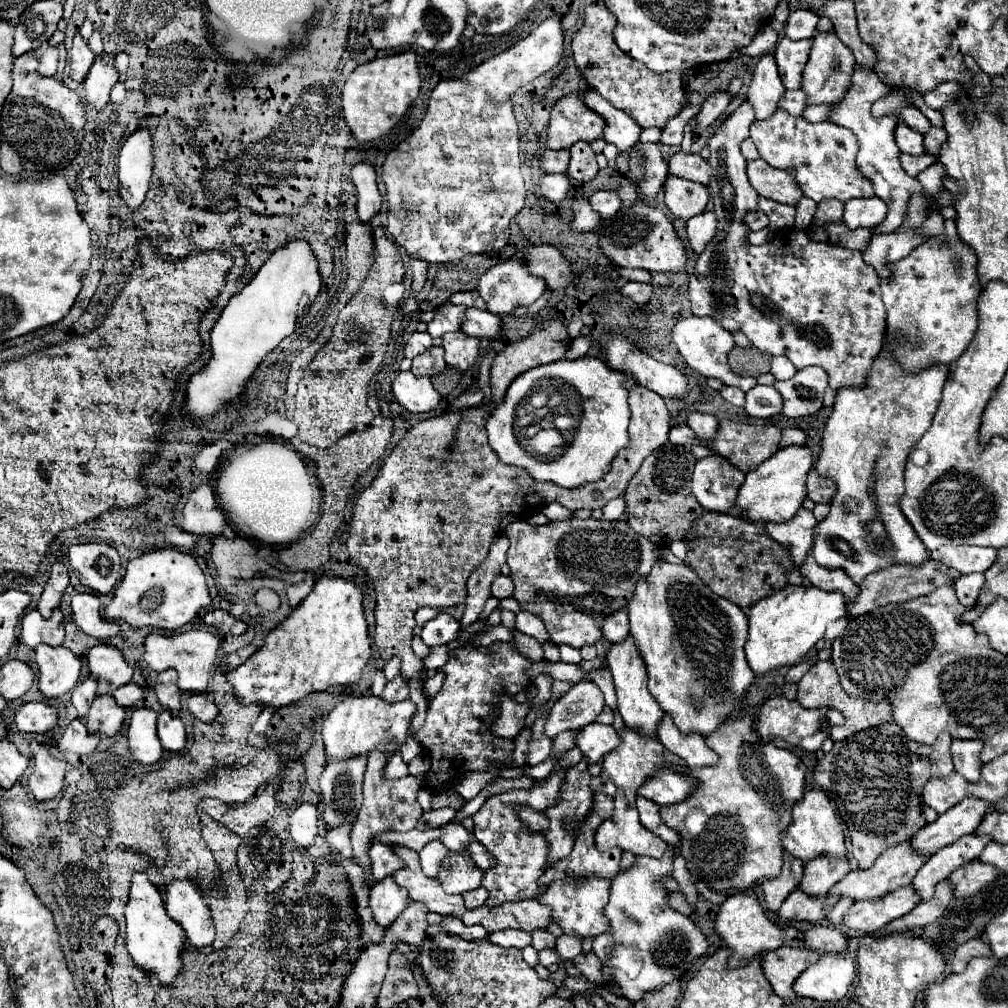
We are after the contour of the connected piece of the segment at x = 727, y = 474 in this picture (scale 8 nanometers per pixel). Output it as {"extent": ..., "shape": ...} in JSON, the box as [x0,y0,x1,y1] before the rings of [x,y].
{"extent":[693,453,745,513],"shape":[[[711,453],[695,463],[693,471],[693,495],[707,511],[727,513],[735,505],[737,489],[743,483],[745,473],[735,469],[725,457]]]}

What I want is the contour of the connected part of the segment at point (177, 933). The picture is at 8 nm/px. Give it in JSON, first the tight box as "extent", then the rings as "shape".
{"extent":[125,873,185,987],"shape":[[[133,873],[129,903],[125,907],[125,919],[127,919],[127,949],[135,965],[147,975],[157,977],[163,987],[171,987],[175,977],[183,969],[181,955],[185,953],[185,933],[181,925],[167,915],[159,889],[147,879],[145,873]]]}

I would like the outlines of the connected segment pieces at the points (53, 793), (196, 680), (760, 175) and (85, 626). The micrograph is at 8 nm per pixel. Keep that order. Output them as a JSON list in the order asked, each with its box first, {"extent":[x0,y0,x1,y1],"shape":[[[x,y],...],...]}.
[{"extent":[29,741,67,801],"shape":[[[37,741],[31,743],[31,753],[35,763],[33,763],[33,773],[29,777],[29,789],[37,801],[49,801],[57,797],[63,789],[67,763],[61,759],[55,759]]]},{"extent":[143,629,221,693],"shape":[[[191,629],[179,635],[159,635],[159,633],[151,633],[145,639],[145,653],[143,659],[145,663],[161,673],[165,669],[175,669],[179,673],[179,689],[181,691],[193,691],[193,693],[203,693],[207,689],[209,683],[209,673],[217,655],[221,641],[215,633],[211,631],[199,631],[199,629]]]},{"extent":[747,159,803,205],"shape":[[[755,159],[747,163],[747,175],[761,197],[785,205],[797,205],[803,197],[799,185],[795,185],[795,173],[791,173],[791,169],[771,169],[763,159]]]},{"extent":[71,593,119,639],"shape":[[[79,593],[71,599],[75,623],[91,637],[109,639],[119,633],[119,625],[101,617],[99,597],[95,593]]]}]

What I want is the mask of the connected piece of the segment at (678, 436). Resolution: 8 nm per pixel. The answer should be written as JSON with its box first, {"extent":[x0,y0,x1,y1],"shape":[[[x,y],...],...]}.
{"extent":[669,425,695,445],"shape":[[[677,425],[669,431],[669,441],[673,445],[687,445],[695,441],[695,433],[691,433],[691,429],[687,425]]]}

